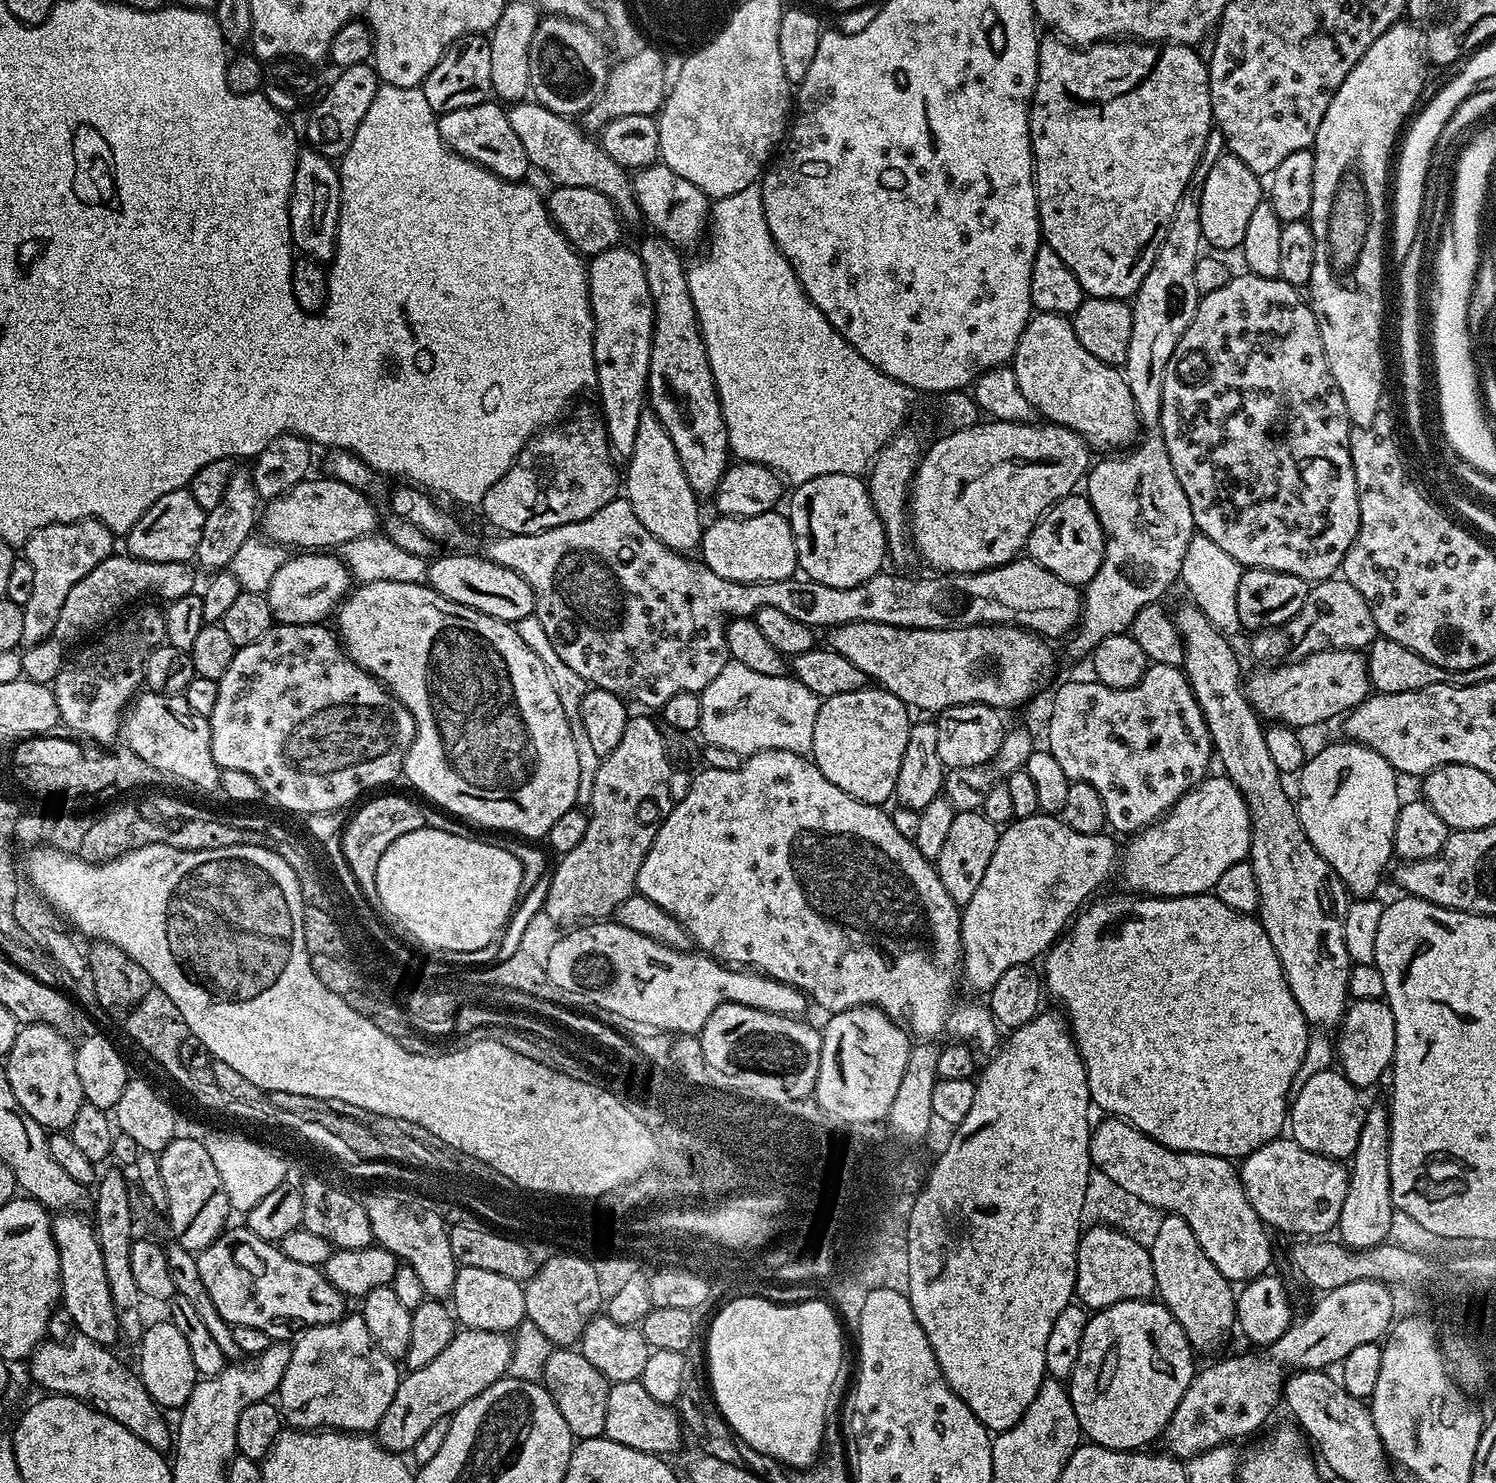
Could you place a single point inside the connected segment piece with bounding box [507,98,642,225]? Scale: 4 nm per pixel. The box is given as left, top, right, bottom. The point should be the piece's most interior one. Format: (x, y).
(562, 149)

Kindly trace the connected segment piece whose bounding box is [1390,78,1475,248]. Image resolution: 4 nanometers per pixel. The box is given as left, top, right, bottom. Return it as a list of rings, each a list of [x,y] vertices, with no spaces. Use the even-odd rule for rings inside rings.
[[[1450,78],[1446,83],[1424,106],[1415,113],[1411,122],[1405,129],[1403,138],[1401,139],[1396,161],[1394,164],[1394,173],[1392,176],[1392,210],[1394,216],[1391,215],[1394,222],[1394,240],[1402,246],[1407,247],[1416,233],[1419,231],[1421,225],[1421,216],[1424,207],[1424,191],[1421,189],[1422,176],[1424,176],[1424,166],[1426,166],[1426,158],[1428,158],[1428,150],[1442,126],[1442,122],[1447,118],[1449,109],[1456,109],[1461,105],[1465,99],[1463,91],[1469,92],[1474,90],[1475,86],[1472,84],[1460,84],[1460,80],[1453,80]]]

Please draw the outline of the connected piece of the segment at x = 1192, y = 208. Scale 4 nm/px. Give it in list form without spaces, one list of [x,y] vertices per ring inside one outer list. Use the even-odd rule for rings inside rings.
[[[1213,128],[1207,135],[1206,146],[1203,147],[1199,162],[1194,172],[1190,174],[1190,182],[1186,182],[1186,190],[1182,190],[1178,210],[1174,210],[1170,230],[1154,258],[1154,266],[1150,266],[1146,278],[1142,278],[1142,286],[1131,301],[1130,350],[1126,350],[1122,371],[1126,386],[1130,386],[1130,394],[1134,394],[1134,406],[1144,429],[1135,447],[1121,451],[1119,454],[1105,455],[1108,456],[1105,460],[1100,460],[1097,464],[1095,461],[1091,465],[1086,476],[1086,485],[1088,484],[1086,495],[1104,531],[1104,557],[1102,566],[1098,566],[1098,574],[1094,574],[1094,578],[1082,592],[1080,622],[1067,641],[1069,642],[1068,652],[1072,656],[1087,657],[1102,642],[1102,638],[1110,638],[1119,632],[1127,633],[1132,627],[1134,614],[1138,614],[1138,610],[1142,610],[1147,604],[1163,601],[1162,598],[1167,594],[1168,587],[1181,579],[1183,558],[1186,557],[1187,547],[1190,546],[1192,537],[1197,531],[1194,514],[1190,510],[1190,502],[1186,502],[1186,490],[1182,490],[1182,482],[1178,482],[1178,474],[1174,474],[1174,466],[1168,457],[1164,434],[1159,426],[1162,410],[1162,382],[1166,378],[1166,366],[1173,363],[1174,346],[1178,346],[1182,334],[1186,334],[1186,326],[1190,326],[1196,307],[1200,304],[1201,294],[1198,286],[1194,286],[1194,266],[1202,255],[1200,244],[1202,245],[1204,240],[1200,199],[1211,167],[1225,153],[1225,150],[1224,135],[1219,129]]]

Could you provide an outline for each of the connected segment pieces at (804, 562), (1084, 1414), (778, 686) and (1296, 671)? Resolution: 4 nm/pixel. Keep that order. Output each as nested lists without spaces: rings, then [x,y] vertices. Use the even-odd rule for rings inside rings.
[[[826,474],[795,485],[794,491],[796,493],[792,496],[790,519],[796,543],[796,562],[799,571],[807,579],[817,580],[835,588],[849,588],[866,582],[866,578],[885,567],[884,527],[872,505],[867,483],[860,476]]]
[[[1155,1299],[1127,1300],[1093,1311],[1084,1328],[1078,1362],[1067,1385],[1081,1433],[1091,1443],[1101,1444],[1103,1448],[1140,1450],[1148,1446],[1167,1428],[1178,1402],[1182,1402],[1182,1394],[1186,1394],[1190,1386],[1194,1375],[1192,1356],[1194,1349],[1182,1326],[1174,1314]]]
[[[729,659],[728,664],[722,666],[718,678],[714,678],[699,697],[702,722],[698,732],[709,744],[734,750],[734,754],[742,758],[762,750],[811,753],[814,722],[818,722],[822,700],[791,675],[758,674],[758,670],[750,670],[750,666],[742,666],[742,662]]]
[[[1326,649],[1304,660],[1264,666],[1246,680],[1246,695],[1257,716],[1295,730],[1312,728],[1323,720],[1347,714],[1373,691],[1368,677],[1368,658],[1363,651]]]

